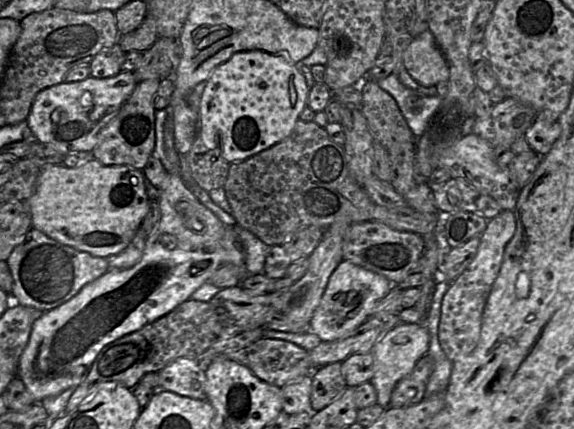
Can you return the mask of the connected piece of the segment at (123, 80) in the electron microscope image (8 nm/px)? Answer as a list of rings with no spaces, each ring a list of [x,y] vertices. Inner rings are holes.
[[[120,71],[108,78],[89,76],[83,81],[63,81],[43,89],[32,102],[26,119],[33,138],[63,155],[91,152],[97,143],[98,133],[121,109],[136,85],[133,71]]]

